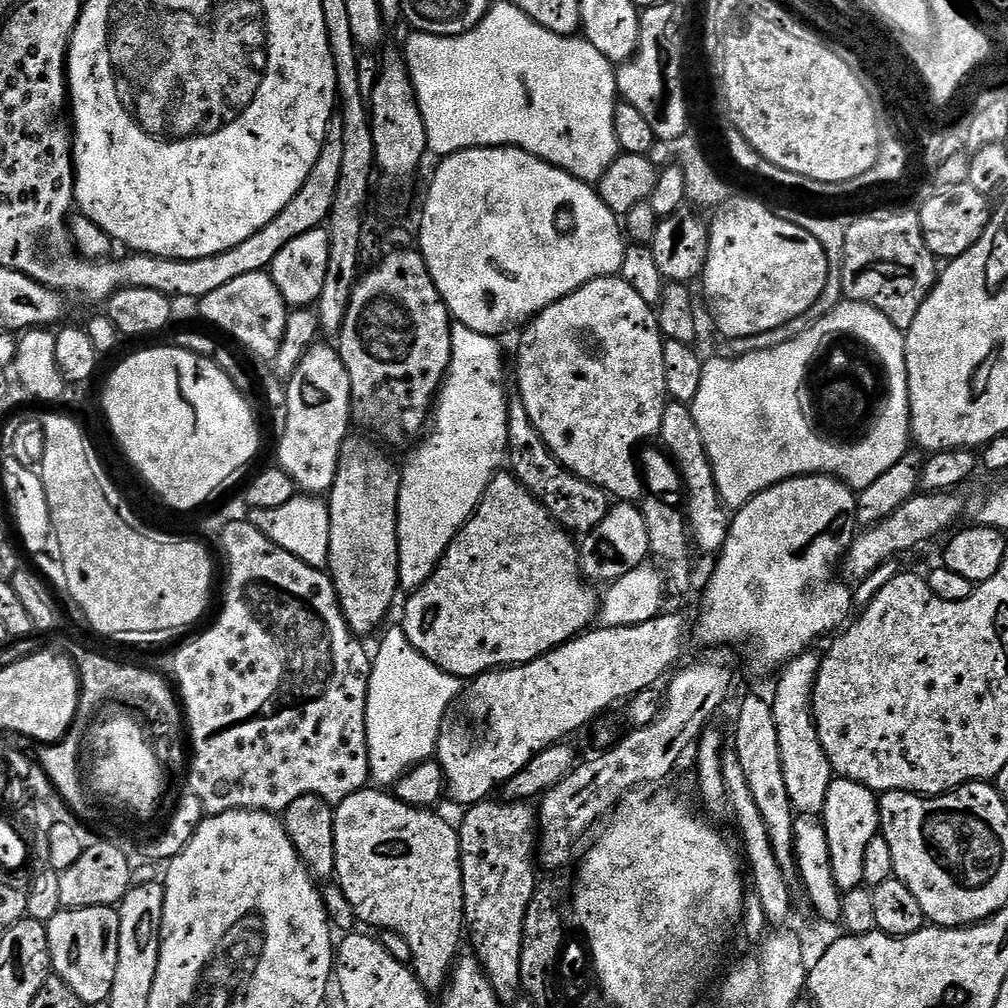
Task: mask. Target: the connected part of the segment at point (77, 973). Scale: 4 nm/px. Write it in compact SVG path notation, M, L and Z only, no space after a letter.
M70 908L54 914L46 922L51 971L67 982L70 990L90 1006L107 1001L118 966L120 913L110 908Z

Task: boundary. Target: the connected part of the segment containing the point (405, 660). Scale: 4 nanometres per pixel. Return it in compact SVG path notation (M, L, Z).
M396 626L392 628L380 640L380 649L377 650L376 656L374 652L374 659L372 660L372 671L368 674L368 694L364 706L364 713L366 714L366 734L368 735L368 771L371 779L377 785L389 786L395 785L397 781L403 779L409 771L416 765L424 761L431 761L436 755L436 743L440 737L440 731L444 725L446 717L449 715L450 709L457 703L458 697L462 692L462 680L459 676L451 676L449 672L442 671L438 666L434 666L434 662L430 662L428 658L418 649L412 645L410 638L406 638L403 627Z

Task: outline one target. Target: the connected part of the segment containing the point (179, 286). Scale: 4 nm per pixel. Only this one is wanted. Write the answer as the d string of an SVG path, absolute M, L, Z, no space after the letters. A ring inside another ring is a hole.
M333 119L328 126L328 137L324 140L318 162L314 162L314 170L310 170L302 190L294 194L294 198L288 203L286 210L282 210L282 214L266 222L266 226L262 226L262 230L246 238L246 242L238 242L238 246L234 246L229 252L197 260L161 260L143 254L129 255L127 285L133 288L153 288L169 298L181 296L184 300L198 302L206 294L214 294L214 290L226 286L226 282L242 278L242 274L254 274L271 269L274 258L280 253L282 246L294 242L294 238L310 230L321 227L331 217L334 194L338 190L338 174L342 174L343 125L343 119Z

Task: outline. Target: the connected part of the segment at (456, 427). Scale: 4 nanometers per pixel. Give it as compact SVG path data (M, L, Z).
M455 323L451 336L451 364L437 396L432 428L411 449L408 465L403 465L400 497L396 511L396 537L400 547L400 588L421 588L444 557L444 551L475 512L496 473L505 467L508 454L510 398L504 388L504 350L497 337L478 334Z

